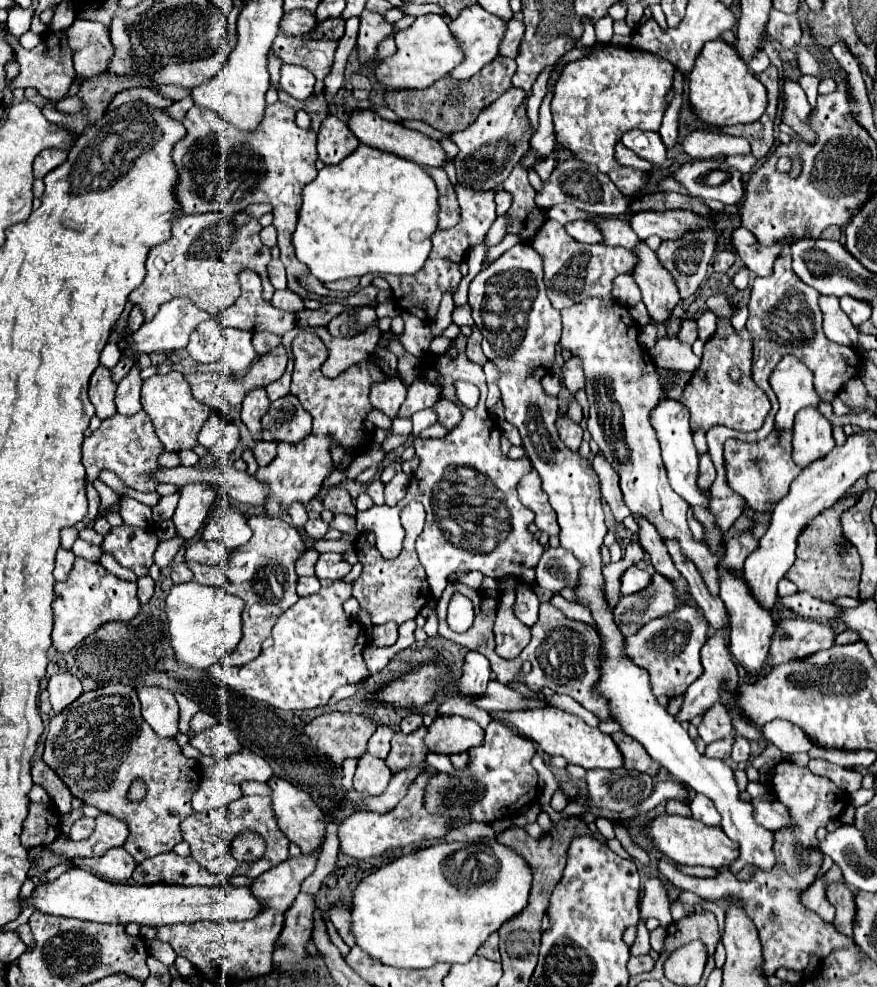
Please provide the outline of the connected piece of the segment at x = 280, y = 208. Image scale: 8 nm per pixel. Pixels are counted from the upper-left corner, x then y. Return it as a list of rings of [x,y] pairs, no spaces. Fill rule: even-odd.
[[[282,101],[266,107],[264,121],[256,133],[240,133],[232,129],[222,117],[218,117],[210,109],[192,107],[184,117],[184,127],[188,131],[186,139],[176,143],[172,153],[174,163],[178,167],[178,213],[208,213],[208,211],[222,211],[222,213],[240,213],[250,203],[270,203],[274,207],[274,227],[278,231],[278,247],[280,247],[280,261],[286,267],[288,275],[288,289],[306,297],[318,297],[302,289],[296,281],[296,275],[308,273],[304,263],[300,263],[294,255],[292,247],[292,233],[298,221],[298,211],[302,205],[302,187],[308,185],[316,177],[316,133],[302,131],[296,125],[296,111]]]

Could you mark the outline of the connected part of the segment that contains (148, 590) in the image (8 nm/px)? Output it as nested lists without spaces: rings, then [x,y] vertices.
[[[148,575],[140,577],[138,579],[138,599],[140,599],[140,603],[148,603],[152,595],[154,595],[154,581]]]

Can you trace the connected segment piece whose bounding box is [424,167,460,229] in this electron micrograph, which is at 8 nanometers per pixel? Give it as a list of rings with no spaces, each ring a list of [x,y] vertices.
[[[428,169],[426,173],[436,181],[438,193],[440,193],[440,221],[438,229],[452,229],[460,221],[460,207],[454,193],[454,185],[448,181],[448,175],[444,169]]]

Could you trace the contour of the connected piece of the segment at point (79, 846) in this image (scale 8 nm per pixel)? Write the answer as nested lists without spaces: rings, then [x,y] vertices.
[[[98,815],[94,833],[84,841],[72,841],[70,845],[62,845],[62,837],[56,839],[48,849],[60,853],[68,859],[78,857],[102,857],[112,847],[122,847],[126,837],[130,835],[128,825],[112,815]]]

